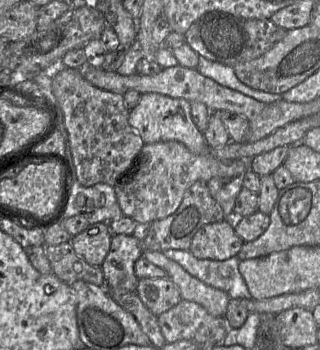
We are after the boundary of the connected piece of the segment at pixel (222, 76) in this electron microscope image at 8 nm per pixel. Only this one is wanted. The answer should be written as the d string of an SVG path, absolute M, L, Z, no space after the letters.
M202 56L199 57L196 70L202 76L208 77L222 86L238 91L254 100L265 103L266 105L283 100L282 94L272 94L245 85L237 78L232 67L213 62Z

